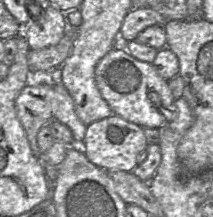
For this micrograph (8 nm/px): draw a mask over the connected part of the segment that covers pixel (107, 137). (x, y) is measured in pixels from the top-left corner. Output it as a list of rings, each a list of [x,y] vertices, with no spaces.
[[[113,114],[87,125],[81,148],[88,160],[105,171],[133,172],[147,156],[144,128]]]

